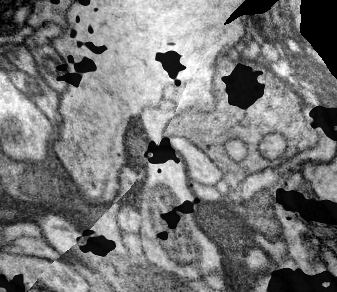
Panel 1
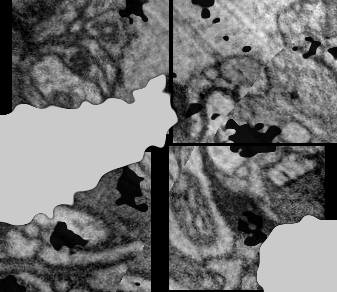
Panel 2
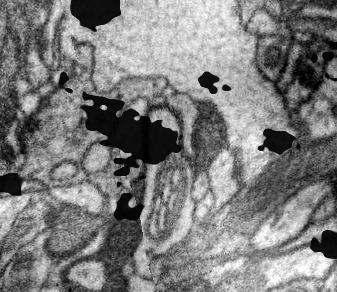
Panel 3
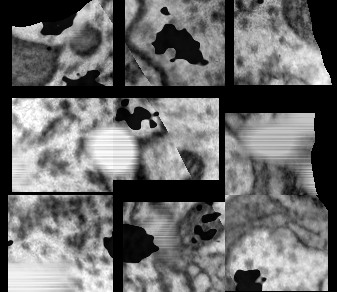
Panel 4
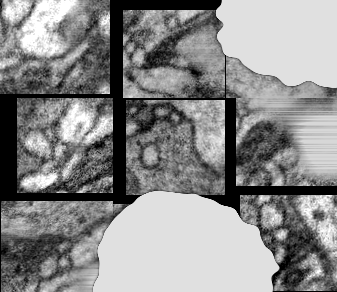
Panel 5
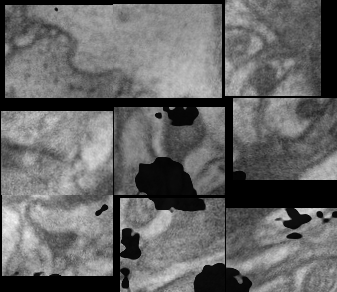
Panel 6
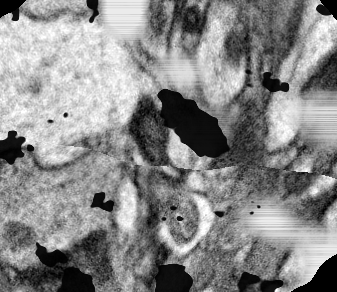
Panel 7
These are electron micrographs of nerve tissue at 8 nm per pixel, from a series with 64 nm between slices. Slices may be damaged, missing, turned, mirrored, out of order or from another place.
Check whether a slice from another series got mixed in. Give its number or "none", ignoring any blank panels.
4

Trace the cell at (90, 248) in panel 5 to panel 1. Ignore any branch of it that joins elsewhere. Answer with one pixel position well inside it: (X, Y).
(200, 169)

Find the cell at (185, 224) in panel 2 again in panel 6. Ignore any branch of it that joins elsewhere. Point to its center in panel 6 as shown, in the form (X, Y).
(145, 206)

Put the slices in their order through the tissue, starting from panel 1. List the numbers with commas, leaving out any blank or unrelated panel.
1, 3, 2, 6, 7, 5

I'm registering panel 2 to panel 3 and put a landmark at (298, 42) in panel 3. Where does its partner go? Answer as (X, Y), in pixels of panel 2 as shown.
(77, 31)

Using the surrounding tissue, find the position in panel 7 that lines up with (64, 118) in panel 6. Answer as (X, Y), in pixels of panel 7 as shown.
(75, 206)

